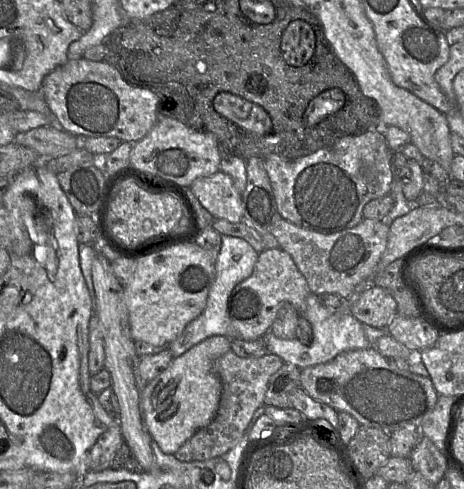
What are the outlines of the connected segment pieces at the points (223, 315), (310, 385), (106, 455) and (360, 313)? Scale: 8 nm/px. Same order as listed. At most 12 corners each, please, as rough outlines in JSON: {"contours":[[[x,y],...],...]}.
{"contours":[[[221,235],[205,310],[169,344],[174,358],[212,336],[233,337],[228,300],[259,253]],[[374,347],[302,369],[314,400],[387,434],[420,430],[429,377]],[[118,419],[89,452],[89,471],[110,468],[123,442]],[[370,285],[350,313],[362,324],[386,329],[397,305]]]}

